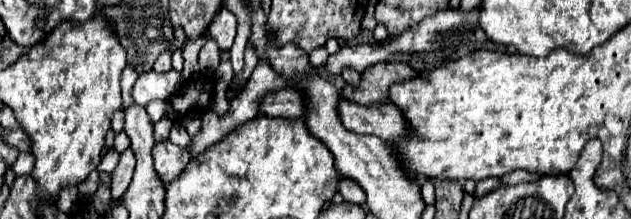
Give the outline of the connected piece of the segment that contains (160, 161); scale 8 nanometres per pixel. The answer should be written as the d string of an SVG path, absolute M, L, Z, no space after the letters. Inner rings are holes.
M170 140L156 142L156 146L154 146L154 166L164 184L174 182L182 174L182 170L186 168L186 162L190 162L190 158L192 156L186 148L176 146Z

